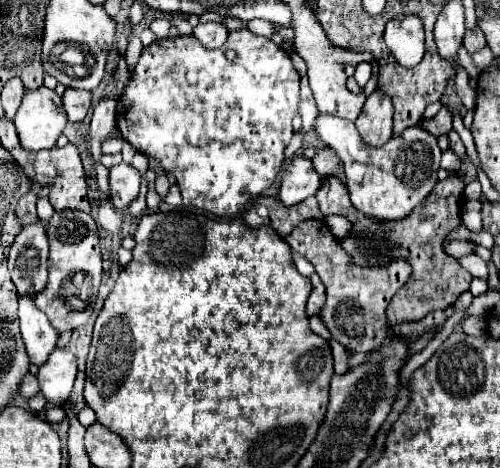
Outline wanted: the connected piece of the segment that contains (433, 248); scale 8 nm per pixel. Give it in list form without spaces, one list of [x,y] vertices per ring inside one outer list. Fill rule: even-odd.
[[[451,173],[445,181],[437,181],[433,193],[429,193],[429,197],[401,221],[375,221],[373,217],[365,217],[353,207],[353,203],[349,201],[347,185],[337,177],[327,177],[323,181],[323,187],[317,191],[315,197],[319,201],[323,217],[337,213],[353,221],[353,229],[347,239],[341,239],[341,245],[343,249],[347,249],[347,253],[353,255],[353,261],[357,261],[357,265],[385,265],[391,257],[399,257],[413,267],[409,281],[393,295],[389,303],[387,317],[391,325],[401,321],[417,321],[435,309],[447,309],[463,291],[469,289],[469,283],[473,279],[471,273],[443,249],[447,235],[461,225],[463,189],[463,179]]]

